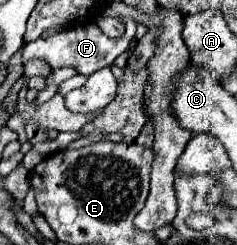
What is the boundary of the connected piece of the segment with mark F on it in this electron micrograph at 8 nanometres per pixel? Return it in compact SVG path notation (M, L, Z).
M119 17L119 21L125 25L125 35L119 39L109 39L103 35L103 31L97 25L79 25L69 31L61 31L49 39L37 39L25 45L23 49L23 61L27 59L45 59L49 65L55 67L73 67L79 75L91 75L101 67L113 65L113 61L128 49L129 41L135 37L137 23L131 17Z

